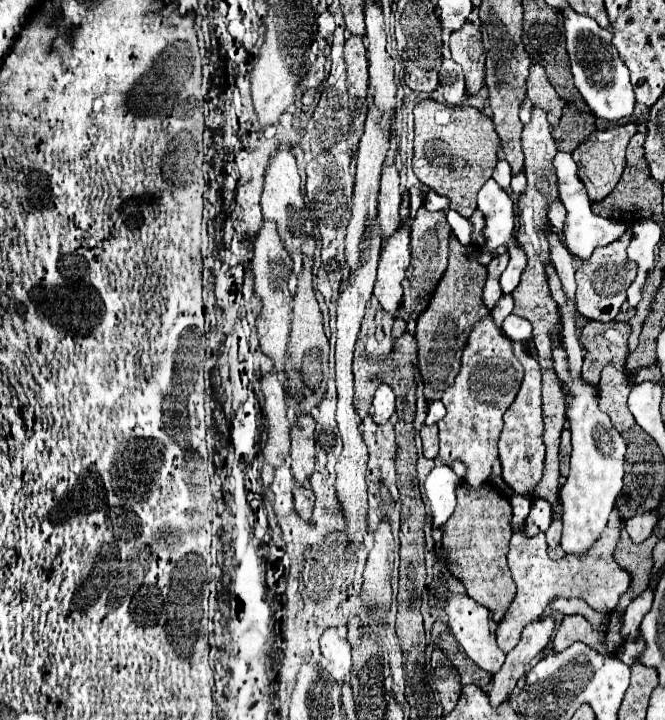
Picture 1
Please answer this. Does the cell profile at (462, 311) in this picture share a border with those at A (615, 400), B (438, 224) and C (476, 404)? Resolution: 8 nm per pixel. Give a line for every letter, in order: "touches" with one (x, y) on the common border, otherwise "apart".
A: apart
B: touches (441, 278)
C: touches (461, 354)

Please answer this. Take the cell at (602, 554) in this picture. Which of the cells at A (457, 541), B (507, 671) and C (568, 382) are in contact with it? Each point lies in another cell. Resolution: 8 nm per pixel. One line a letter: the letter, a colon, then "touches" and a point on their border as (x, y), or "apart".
A: touches (511, 577)
B: touches (523, 630)
C: touches (595, 540)

